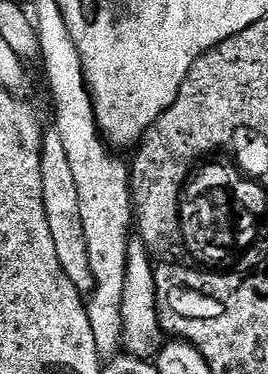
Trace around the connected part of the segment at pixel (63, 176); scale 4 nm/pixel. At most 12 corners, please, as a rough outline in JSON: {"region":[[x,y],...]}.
{"region":[[43,136],[43,199],[61,268],[80,294],[95,277],[65,144]]}

